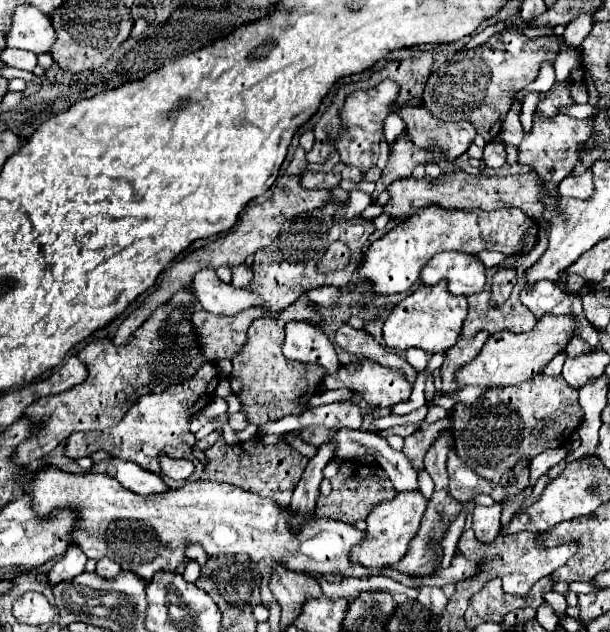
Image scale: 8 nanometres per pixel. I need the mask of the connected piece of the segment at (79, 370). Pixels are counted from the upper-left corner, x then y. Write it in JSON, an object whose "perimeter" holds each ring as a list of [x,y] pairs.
{"perimeter":[[[70,356],[66,360],[66,364],[62,364],[60,370],[56,370],[56,374],[52,374],[48,380],[40,380],[34,384],[34,392],[38,396],[32,396],[32,400],[48,396],[48,394],[58,394],[62,390],[68,390],[68,388],[80,384],[88,376],[86,370],[88,368],[84,366],[84,362],[78,360],[78,356]]]}

